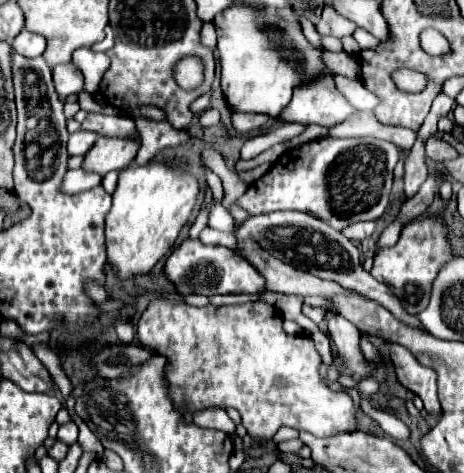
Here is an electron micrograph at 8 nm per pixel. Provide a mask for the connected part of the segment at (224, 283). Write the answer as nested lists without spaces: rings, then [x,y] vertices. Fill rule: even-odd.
[[[190,238],[168,256],[166,276],[176,284],[176,292],[180,294],[262,294],[266,290],[264,276],[248,260],[224,246],[206,246]]]

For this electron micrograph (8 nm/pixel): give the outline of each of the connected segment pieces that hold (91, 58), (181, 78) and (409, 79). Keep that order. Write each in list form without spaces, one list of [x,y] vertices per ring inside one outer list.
[[[80,48],[74,52],[72,62],[78,64],[78,68],[84,74],[84,90],[94,94],[100,86],[104,72],[110,68],[110,58],[104,52],[94,52],[92,48]]]
[[[194,58],[180,60],[176,70],[174,70],[174,76],[176,76],[176,82],[182,88],[186,88],[186,90],[196,88],[202,82],[202,64],[200,64],[200,60],[194,60]]]
[[[400,68],[392,72],[392,80],[396,82],[400,90],[406,90],[406,92],[422,92],[422,84],[426,84],[424,74],[408,70],[408,68]]]

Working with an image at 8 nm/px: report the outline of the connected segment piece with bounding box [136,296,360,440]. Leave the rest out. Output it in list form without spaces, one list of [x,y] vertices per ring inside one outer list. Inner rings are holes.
[[[160,296],[154,298],[144,310],[136,334],[142,346],[168,358],[166,380],[170,384],[170,396],[178,410],[184,408],[184,400],[190,412],[208,406],[236,408],[248,434],[260,440],[272,440],[280,426],[308,430],[314,436],[334,436],[340,432],[360,430],[354,416],[354,400],[346,392],[334,392],[322,382],[322,356],[318,354],[312,338],[304,334],[288,336],[282,330],[282,316],[274,306],[266,302],[196,308],[184,302],[170,302],[168,298]]]

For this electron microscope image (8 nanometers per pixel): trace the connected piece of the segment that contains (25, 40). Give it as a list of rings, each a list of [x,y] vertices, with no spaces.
[[[22,30],[22,32],[14,38],[12,48],[14,48],[18,54],[22,54],[22,56],[36,58],[36,56],[42,56],[42,54],[44,54],[46,38],[42,38],[42,34],[36,34],[36,32]]]

